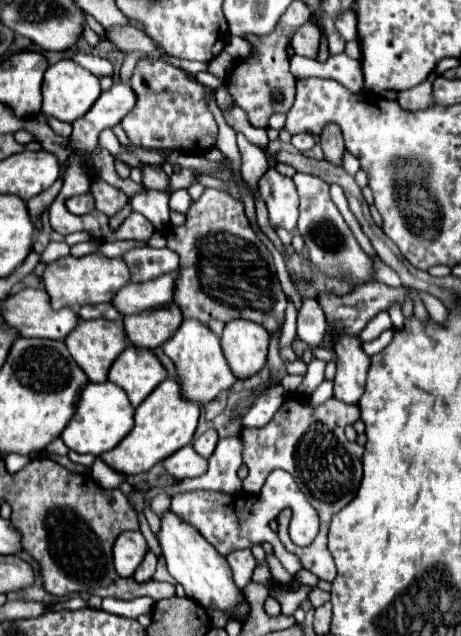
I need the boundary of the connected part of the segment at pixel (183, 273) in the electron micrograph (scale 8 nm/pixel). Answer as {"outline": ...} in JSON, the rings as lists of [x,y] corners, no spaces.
{"outline":[[[206,188],[206,192],[188,208],[186,222],[182,226],[166,228],[166,246],[180,256],[178,280],[174,284],[174,302],[178,302],[184,318],[196,318],[200,322],[208,322],[208,318],[220,322],[244,318],[260,322],[270,334],[282,326],[286,296],[274,272],[274,266],[270,264],[274,262],[272,254],[250,228],[250,222],[244,214],[244,204],[240,200],[232,198],[228,192]]]}

